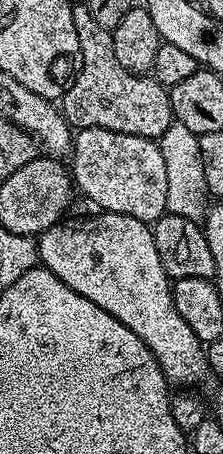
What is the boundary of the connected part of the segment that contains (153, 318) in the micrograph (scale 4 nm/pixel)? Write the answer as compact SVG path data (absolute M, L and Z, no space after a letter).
M98 211L96 215L86 220L65 218L42 232L40 263L51 270L55 278L71 286L75 294L91 298L95 306L119 318L127 330L139 334L151 354L155 354L170 385L185 386L188 380L206 375L202 341L195 338L191 326L187 326L187 322L179 318L179 310L175 310L171 280L159 262L152 227L127 214Z

